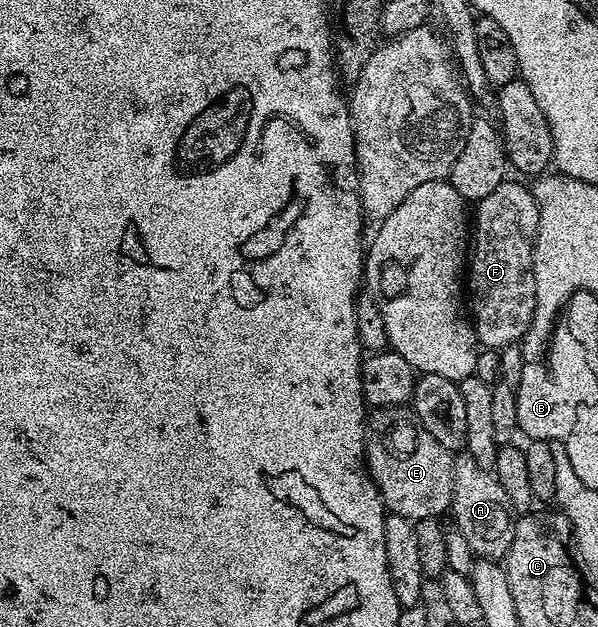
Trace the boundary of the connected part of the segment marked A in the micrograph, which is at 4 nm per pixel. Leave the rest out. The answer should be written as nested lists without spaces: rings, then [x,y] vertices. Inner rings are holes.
[[[465,449],[456,452],[452,461],[454,479],[451,515],[455,517],[456,528],[467,538],[467,543],[474,552],[489,557],[497,555],[495,553],[499,551],[505,553],[510,549],[514,524],[504,489],[494,474],[482,471]]]

